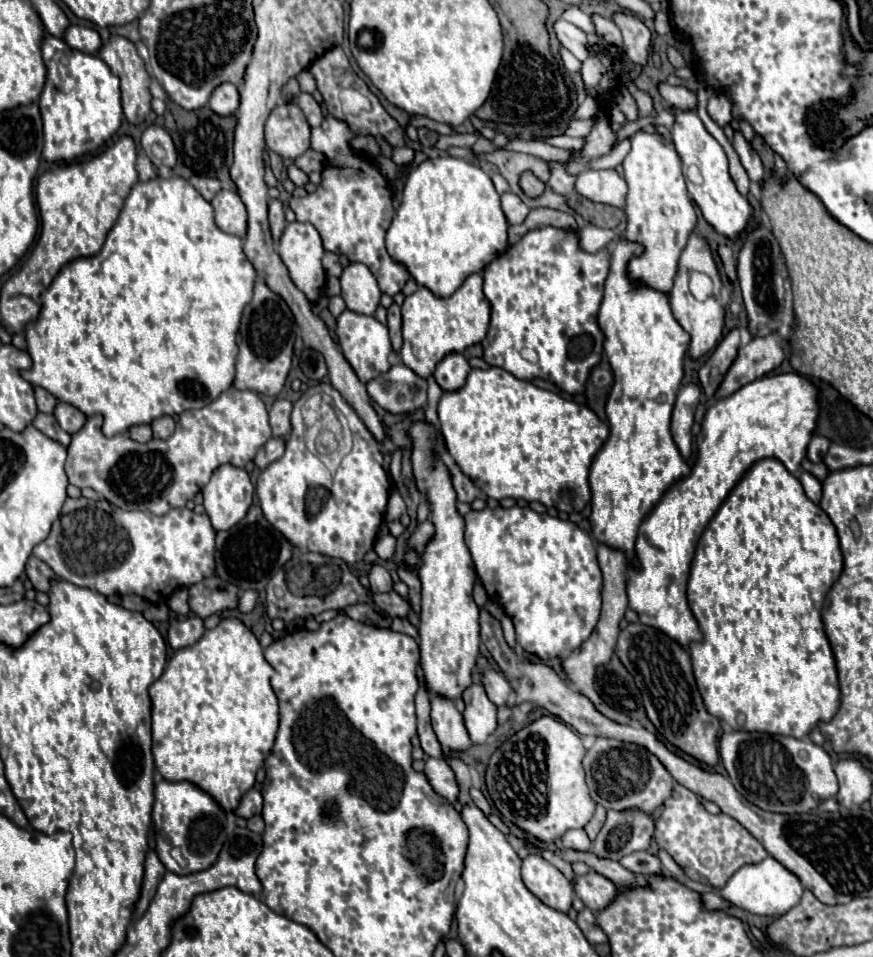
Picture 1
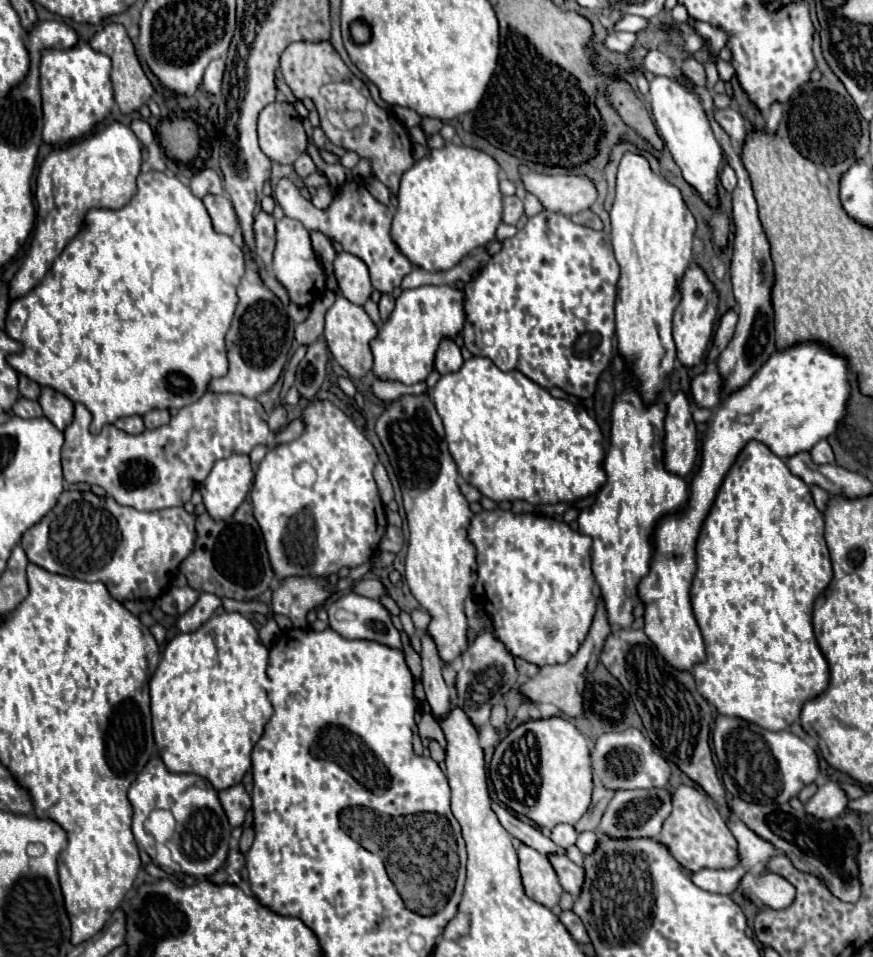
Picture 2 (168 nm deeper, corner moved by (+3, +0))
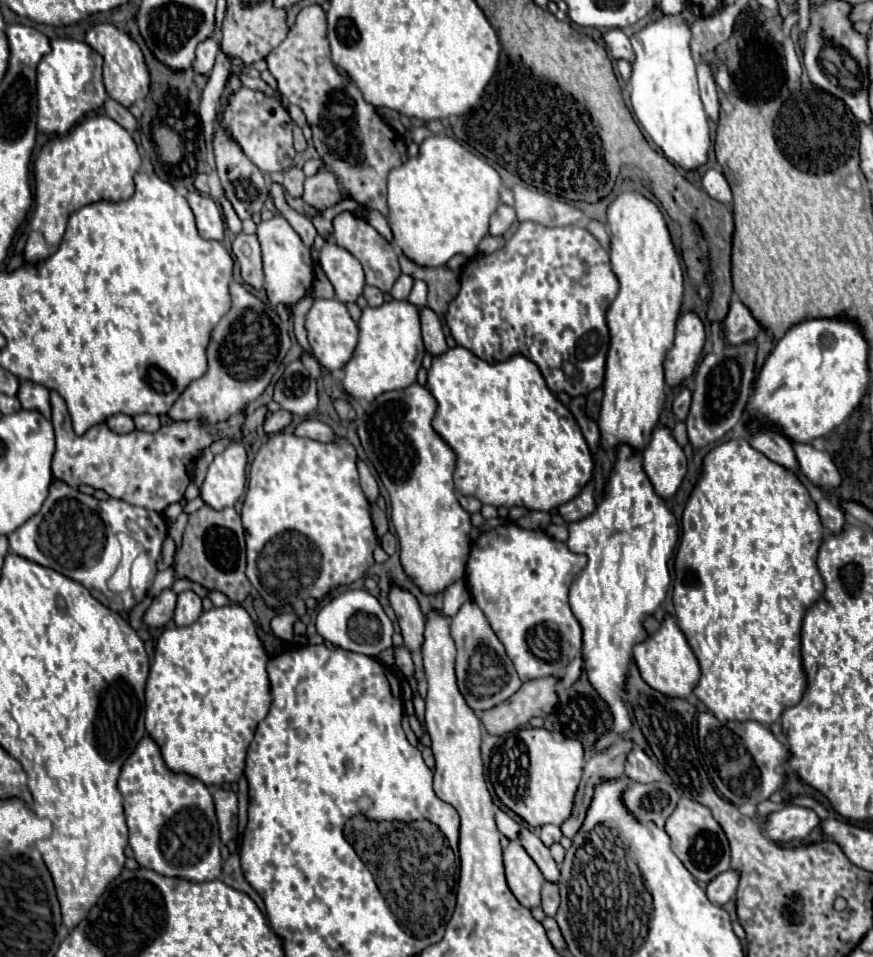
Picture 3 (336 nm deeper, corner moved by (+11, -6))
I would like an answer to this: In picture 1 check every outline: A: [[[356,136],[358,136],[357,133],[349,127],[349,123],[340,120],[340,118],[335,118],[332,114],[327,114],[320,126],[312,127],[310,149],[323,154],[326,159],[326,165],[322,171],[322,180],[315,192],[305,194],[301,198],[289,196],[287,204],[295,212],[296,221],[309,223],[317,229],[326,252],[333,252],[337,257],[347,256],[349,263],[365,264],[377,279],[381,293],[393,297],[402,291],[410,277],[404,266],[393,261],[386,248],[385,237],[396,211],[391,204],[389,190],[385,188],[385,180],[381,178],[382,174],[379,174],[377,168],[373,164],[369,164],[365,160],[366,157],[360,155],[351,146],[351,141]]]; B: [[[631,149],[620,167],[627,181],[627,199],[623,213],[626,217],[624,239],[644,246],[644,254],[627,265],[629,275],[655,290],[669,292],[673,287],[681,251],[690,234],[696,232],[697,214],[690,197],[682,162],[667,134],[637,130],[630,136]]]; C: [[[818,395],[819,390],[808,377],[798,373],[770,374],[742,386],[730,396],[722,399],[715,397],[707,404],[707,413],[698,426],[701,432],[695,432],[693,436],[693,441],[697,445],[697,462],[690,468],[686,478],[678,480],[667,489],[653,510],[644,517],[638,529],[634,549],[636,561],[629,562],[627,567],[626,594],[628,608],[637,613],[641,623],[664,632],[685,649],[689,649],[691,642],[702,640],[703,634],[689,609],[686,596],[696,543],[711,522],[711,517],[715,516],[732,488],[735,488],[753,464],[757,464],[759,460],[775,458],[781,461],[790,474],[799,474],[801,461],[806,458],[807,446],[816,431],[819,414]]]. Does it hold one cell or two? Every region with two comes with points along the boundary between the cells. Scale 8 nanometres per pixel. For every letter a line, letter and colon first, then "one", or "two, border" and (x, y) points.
A: one
B: one
C: one

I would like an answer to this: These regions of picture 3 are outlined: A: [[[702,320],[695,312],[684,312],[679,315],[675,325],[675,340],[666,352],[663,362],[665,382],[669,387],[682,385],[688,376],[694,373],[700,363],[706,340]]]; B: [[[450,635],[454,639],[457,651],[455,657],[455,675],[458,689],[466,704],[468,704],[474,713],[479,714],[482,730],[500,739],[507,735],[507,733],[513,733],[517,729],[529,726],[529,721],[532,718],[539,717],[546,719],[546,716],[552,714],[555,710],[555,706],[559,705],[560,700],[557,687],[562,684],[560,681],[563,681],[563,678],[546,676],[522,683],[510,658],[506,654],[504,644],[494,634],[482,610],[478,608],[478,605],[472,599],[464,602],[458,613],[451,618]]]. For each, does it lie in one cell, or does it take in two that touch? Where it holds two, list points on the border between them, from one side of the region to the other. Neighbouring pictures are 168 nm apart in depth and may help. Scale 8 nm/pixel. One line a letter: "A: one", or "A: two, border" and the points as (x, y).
A: one
B: two, border (522, 683), (510, 697), (479, 714)

